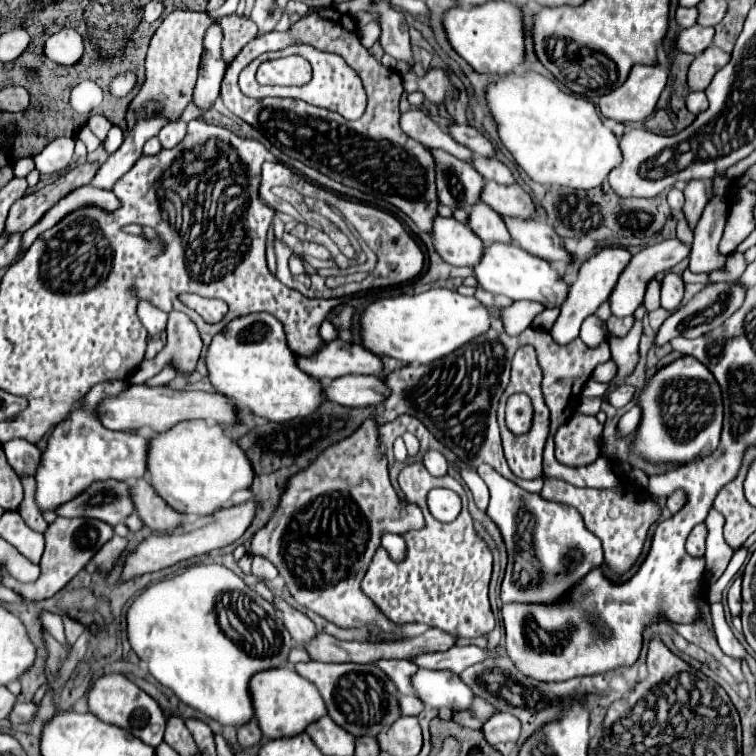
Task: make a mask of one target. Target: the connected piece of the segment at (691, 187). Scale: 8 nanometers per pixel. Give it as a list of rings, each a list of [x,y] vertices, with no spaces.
[[[689,181],[685,189],[685,205],[683,205],[683,217],[689,223],[691,229],[695,229],[697,221],[701,219],[701,213],[707,205],[705,197],[705,181]]]

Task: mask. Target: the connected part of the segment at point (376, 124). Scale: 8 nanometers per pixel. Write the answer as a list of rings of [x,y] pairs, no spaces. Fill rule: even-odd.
[[[335,7],[313,9],[309,15],[301,17],[297,23],[286,31],[271,31],[259,35],[239,51],[233,63],[227,65],[223,83],[221,83],[221,99],[225,107],[263,133],[271,145],[275,145],[285,155],[315,167],[319,173],[331,177],[337,183],[359,189],[369,195],[381,195],[387,203],[399,207],[407,217],[411,217],[421,231],[431,233],[433,221],[439,215],[439,199],[435,185],[435,159],[431,149],[411,139],[399,127],[399,101],[403,95],[401,77],[391,77],[391,71],[383,67],[359,41],[357,25],[353,17],[339,13]],[[303,41],[321,51],[343,55],[349,67],[353,67],[367,91],[367,109],[361,119],[347,121],[339,113],[327,111],[323,107],[315,107],[303,103],[299,99],[251,99],[245,97],[237,85],[237,77],[245,67],[265,51],[279,51],[289,43]]]

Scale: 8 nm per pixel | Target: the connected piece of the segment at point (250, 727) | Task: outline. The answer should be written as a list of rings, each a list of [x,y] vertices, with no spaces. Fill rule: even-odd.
[[[251,719],[245,727],[239,727],[239,729],[237,729],[237,739],[239,739],[241,749],[261,745],[261,737],[263,737],[263,735],[261,735],[261,729],[259,729],[257,719]]]

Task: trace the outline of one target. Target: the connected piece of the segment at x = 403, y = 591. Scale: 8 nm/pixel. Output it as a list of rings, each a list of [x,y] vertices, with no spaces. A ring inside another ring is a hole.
[[[413,463],[399,475],[399,485],[409,503],[417,503],[425,515],[425,527],[405,533],[409,541],[409,557],[403,563],[393,563],[385,549],[373,557],[369,571],[361,581],[361,591],[371,597],[377,607],[395,623],[427,623],[455,637],[481,637],[495,627],[488,590],[493,567],[493,555],[477,537],[473,519],[467,511],[465,489],[459,481],[445,475],[435,479],[425,465]],[[433,487],[453,489],[463,499],[463,511],[451,523],[437,521],[427,509],[427,493]]]

